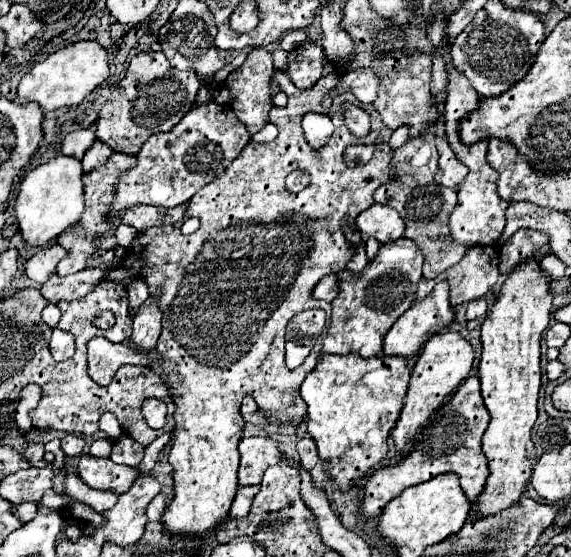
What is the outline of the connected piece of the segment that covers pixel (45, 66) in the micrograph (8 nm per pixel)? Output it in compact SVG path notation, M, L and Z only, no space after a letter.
M75 42L71 46L53 52L51 56L47 56L47 60L33 66L21 78L17 102L39 102L45 112L77 106L107 76L109 76L109 62L105 48L99 42Z

